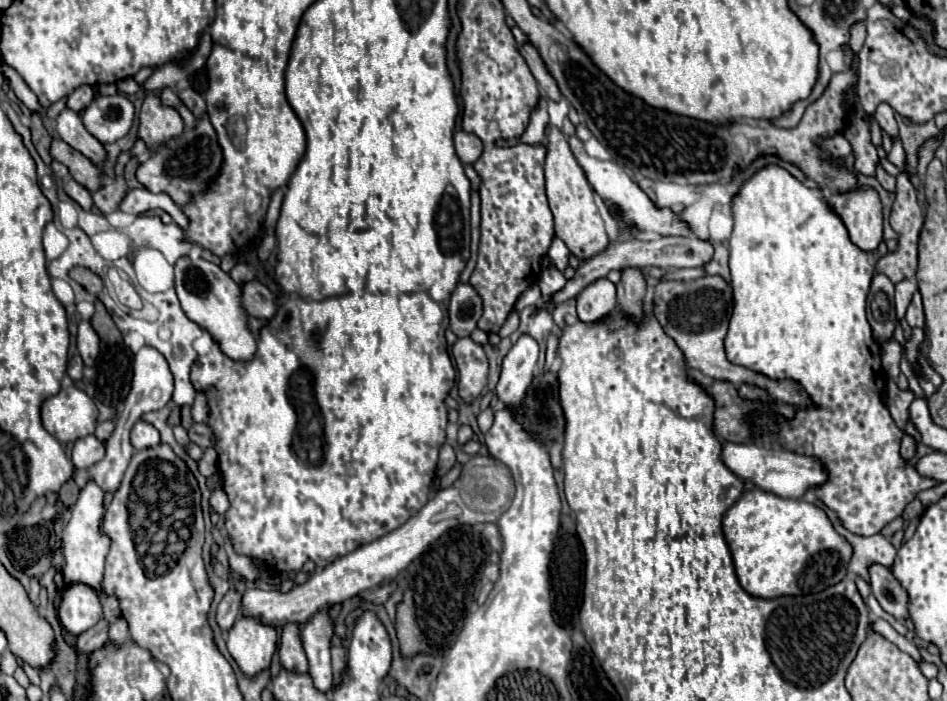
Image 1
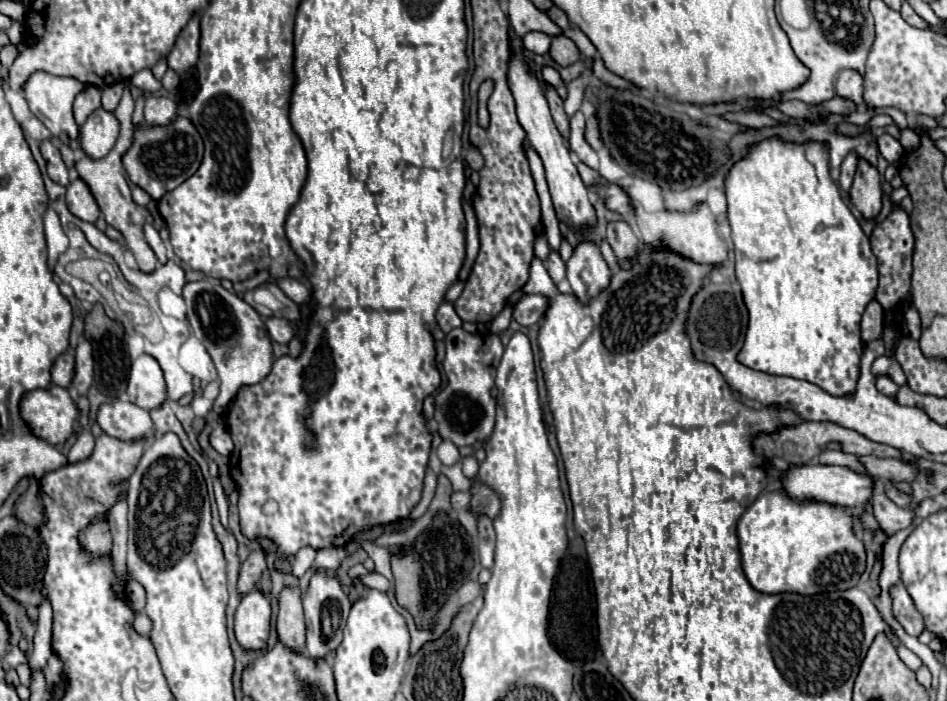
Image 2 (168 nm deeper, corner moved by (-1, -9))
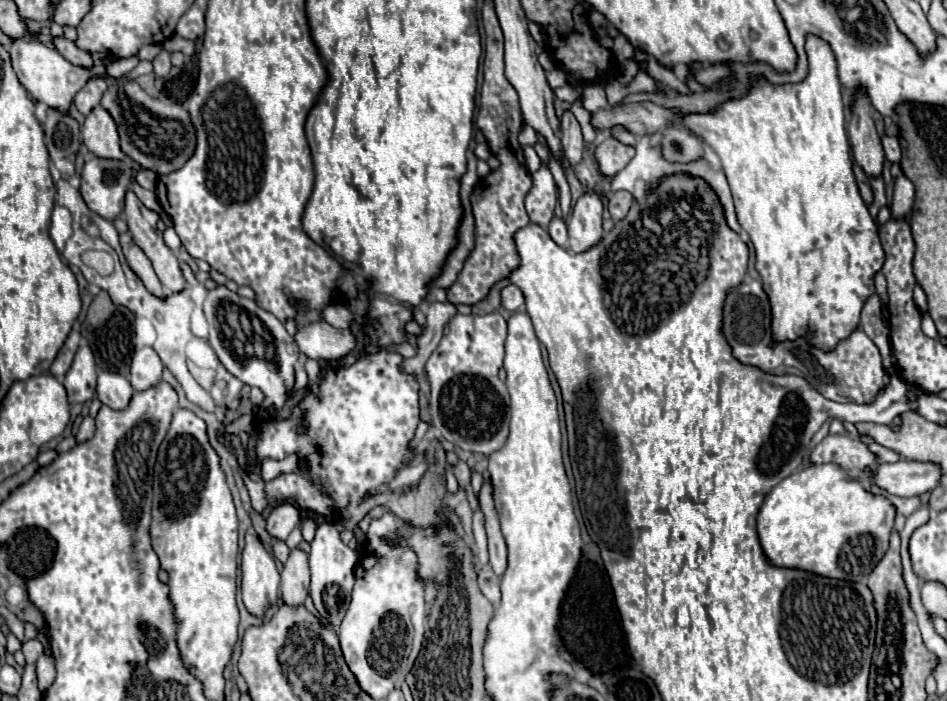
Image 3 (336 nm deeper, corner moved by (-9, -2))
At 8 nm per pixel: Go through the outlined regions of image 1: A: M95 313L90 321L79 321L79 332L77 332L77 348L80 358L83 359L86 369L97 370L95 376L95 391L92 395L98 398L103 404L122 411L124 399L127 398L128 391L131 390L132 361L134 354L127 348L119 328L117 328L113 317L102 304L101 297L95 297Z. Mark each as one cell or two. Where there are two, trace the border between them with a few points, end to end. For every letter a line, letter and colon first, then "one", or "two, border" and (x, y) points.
A: two, border (90, 321), (90, 326), (99, 339), (99, 353), (92, 369)

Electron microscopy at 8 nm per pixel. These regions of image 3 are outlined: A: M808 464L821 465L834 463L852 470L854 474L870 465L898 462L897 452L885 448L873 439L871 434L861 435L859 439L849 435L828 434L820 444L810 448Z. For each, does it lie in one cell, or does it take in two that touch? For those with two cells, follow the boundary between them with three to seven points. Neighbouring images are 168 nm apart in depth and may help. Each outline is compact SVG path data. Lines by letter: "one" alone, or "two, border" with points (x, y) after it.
A: two, border (859, 438), (875, 458), (876, 464)

